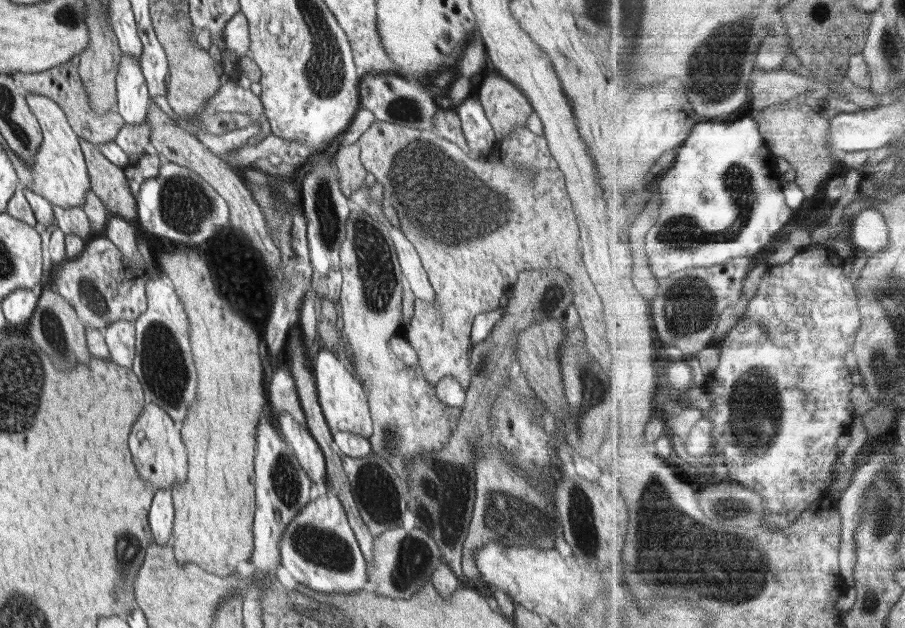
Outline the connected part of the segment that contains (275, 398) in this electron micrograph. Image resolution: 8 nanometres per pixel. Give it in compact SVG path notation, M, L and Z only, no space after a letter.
M277 368L268 382L268 397L266 403L274 415L280 412L290 412L294 420L305 425L304 411L302 411L294 377L289 370Z

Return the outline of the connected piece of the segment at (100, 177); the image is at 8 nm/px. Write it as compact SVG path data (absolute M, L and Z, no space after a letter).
M80 138L79 141L90 175L91 190L104 202L111 214L135 225L138 222L136 199L132 195L123 168L112 164L97 145L85 138Z

